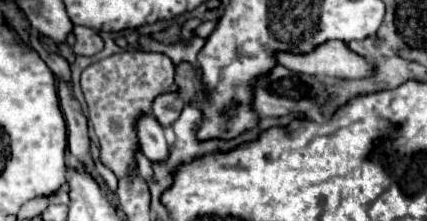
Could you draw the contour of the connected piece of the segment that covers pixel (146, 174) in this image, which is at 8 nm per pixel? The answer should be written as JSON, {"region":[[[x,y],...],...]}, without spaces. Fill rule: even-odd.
{"region":[[[137,152],[137,166],[139,166],[139,174],[147,180],[153,180],[153,170],[151,170],[151,162],[145,158],[145,154]]]}

